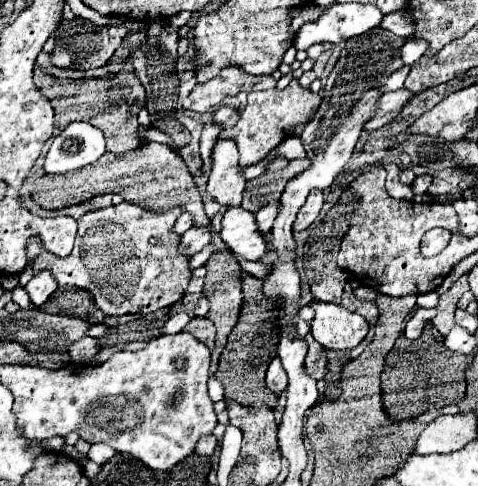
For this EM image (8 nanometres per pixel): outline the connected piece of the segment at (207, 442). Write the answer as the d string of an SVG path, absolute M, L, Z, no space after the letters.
M203 435L203 437L197 441L195 451L197 451L199 455L211 455L213 449L215 449L215 445L217 445L217 439L215 439L213 435Z

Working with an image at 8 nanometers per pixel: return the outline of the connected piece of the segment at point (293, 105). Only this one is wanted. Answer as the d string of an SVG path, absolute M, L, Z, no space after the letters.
M291 79L287 89L265 89L265 91L253 91L247 97L247 107L241 111L241 117L235 127L225 129L219 133L219 139L231 139L235 141L239 149L239 165L253 165L261 161L275 145L279 145L283 139L291 137L297 125L303 125L307 117L319 107L321 97L313 93L307 87L301 87L299 79Z

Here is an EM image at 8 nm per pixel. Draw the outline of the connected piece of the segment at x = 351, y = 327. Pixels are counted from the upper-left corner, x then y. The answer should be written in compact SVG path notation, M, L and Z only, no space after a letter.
M313 299L309 307L315 311L311 321L311 335L327 349L349 351L357 347L367 335L367 319L359 313L349 313L344 307Z

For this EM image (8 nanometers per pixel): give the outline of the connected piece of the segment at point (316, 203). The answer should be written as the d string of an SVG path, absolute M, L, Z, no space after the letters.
M319 189L311 191L305 205L299 209L297 213L297 221L293 223L293 231L303 231L307 229L317 217L319 217L319 211L321 211L321 205L323 205L323 193Z

